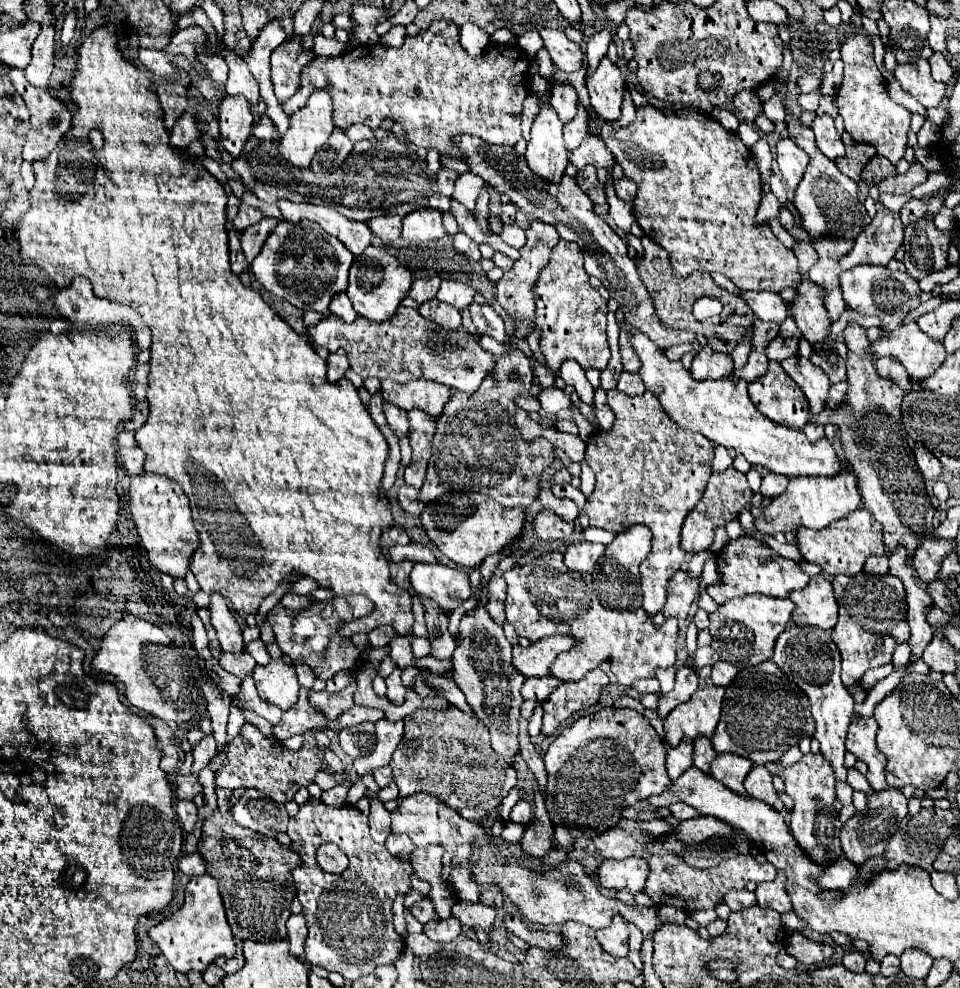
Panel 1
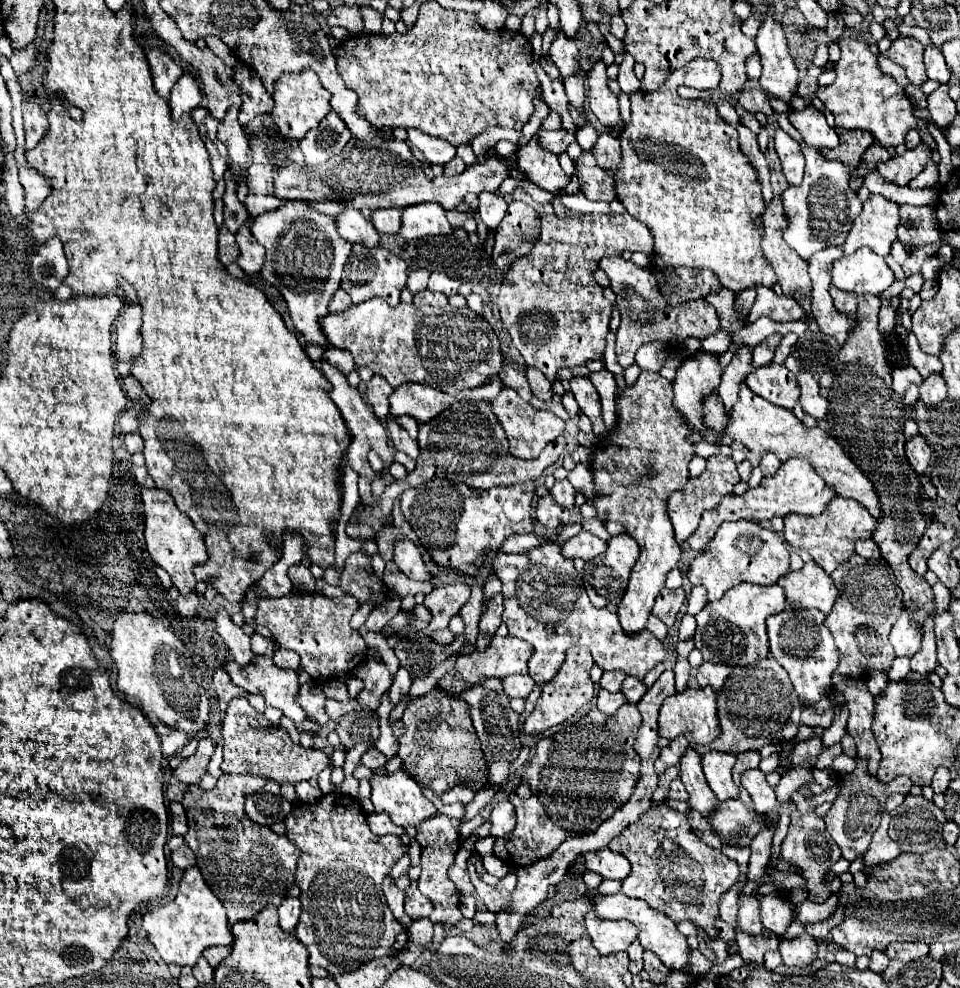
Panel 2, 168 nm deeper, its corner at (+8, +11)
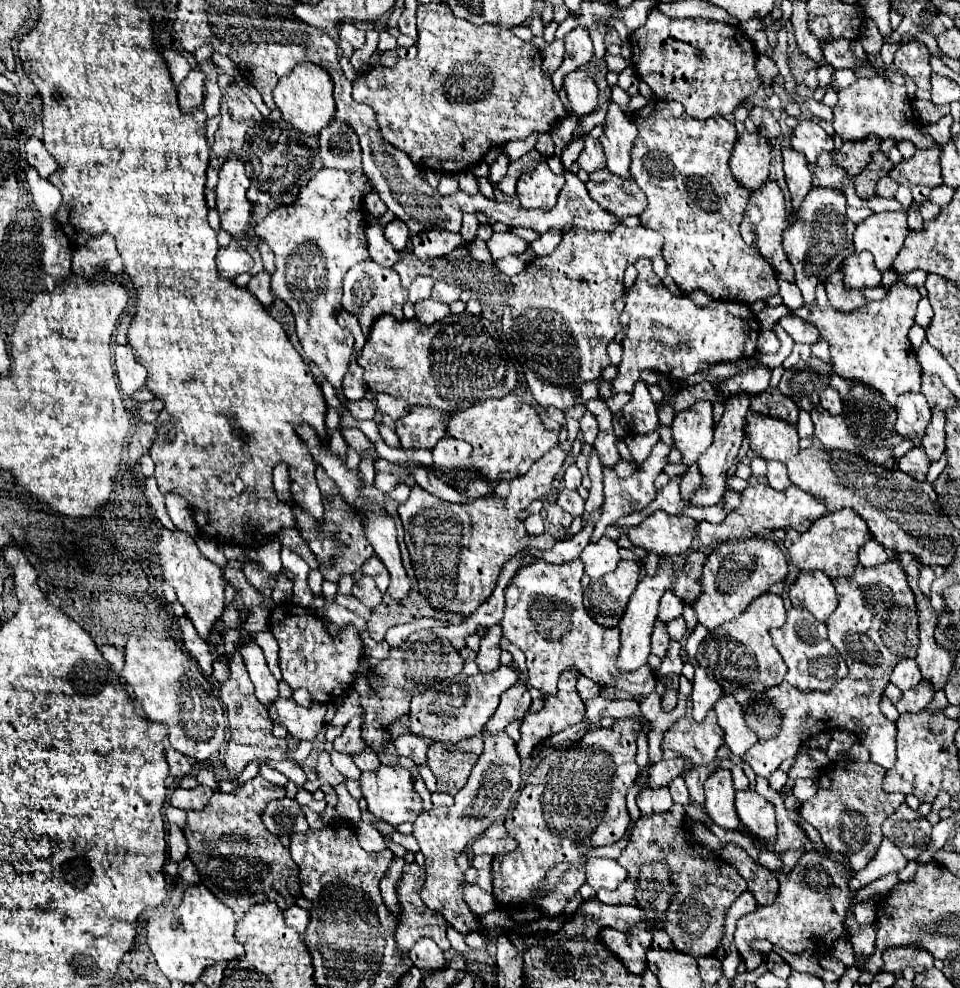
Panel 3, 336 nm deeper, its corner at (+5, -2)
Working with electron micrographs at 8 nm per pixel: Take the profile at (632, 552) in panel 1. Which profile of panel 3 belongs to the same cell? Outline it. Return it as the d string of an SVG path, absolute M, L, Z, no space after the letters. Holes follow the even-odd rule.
M620 560L614 572L604 574L600 580L592 580L584 590L584 606L588 614L602 626L616 626L638 584L638 576L638 562Z

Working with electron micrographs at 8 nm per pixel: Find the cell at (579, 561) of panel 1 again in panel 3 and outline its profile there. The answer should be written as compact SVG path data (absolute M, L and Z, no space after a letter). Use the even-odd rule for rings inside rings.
M602 536L598 542L590 542L582 554L580 560L584 564L586 574L594 580L600 578L604 574L608 574L610 570L614 570L614 566L618 564L620 556L618 556L618 546L616 542L612 542L610 538Z

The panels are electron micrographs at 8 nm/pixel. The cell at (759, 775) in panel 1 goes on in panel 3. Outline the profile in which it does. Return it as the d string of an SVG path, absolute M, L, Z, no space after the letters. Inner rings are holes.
M738 790L736 792L736 812L738 812L742 826L746 826L746 830L750 830L750 834L758 834L758 838L762 838L766 842L770 842L770 838L774 838L774 834L776 834L774 804L768 802L766 798L762 798L758 792Z

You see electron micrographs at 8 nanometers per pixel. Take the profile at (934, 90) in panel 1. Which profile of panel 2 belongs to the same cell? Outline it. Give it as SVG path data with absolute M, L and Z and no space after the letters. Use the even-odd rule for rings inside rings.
M897 37L891 43L891 47L885 51L885 57L903 65L909 81L915 87L921 87L927 81L927 73L925 73L925 65L923 65L923 51L925 51L925 47L917 39Z

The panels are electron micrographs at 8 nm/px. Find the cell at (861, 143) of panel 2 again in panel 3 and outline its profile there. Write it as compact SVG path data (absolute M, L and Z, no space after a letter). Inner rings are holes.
M868 136L858 142L844 142L840 150L834 150L832 160L836 166L846 170L846 174L856 176L868 166L872 154L878 150L880 150L880 140L876 136Z

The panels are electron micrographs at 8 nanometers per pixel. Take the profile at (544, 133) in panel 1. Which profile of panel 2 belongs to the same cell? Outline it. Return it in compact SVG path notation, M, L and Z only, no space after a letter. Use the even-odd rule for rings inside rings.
M533 137L531 143L521 147L517 153L519 153L519 159L517 159L519 171L537 187L553 193L555 189L571 181L571 177L561 169L557 155L537 145L537 137Z

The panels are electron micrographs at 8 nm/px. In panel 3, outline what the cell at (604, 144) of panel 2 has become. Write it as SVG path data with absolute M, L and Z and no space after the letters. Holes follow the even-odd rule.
M586 136L584 150L582 150L580 158L578 158L578 164L586 172L594 172L594 170L604 170L606 168L606 156L602 154L602 146L600 146L598 140L592 140L590 136Z

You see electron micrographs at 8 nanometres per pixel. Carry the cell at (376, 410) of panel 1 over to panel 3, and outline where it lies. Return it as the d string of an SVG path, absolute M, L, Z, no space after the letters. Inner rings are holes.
M384 392L376 394L376 408L380 410L380 414L388 414L394 420L402 418L410 410L410 406L406 402L402 402L400 398L394 398L390 394L384 394Z

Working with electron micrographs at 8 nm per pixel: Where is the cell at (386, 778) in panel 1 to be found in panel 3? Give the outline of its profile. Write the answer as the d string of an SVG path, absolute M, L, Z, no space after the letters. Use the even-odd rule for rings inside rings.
M366 748L362 754L354 756L354 762L358 764L360 770L368 770L368 772L376 772L382 766L382 760L378 758L376 752L372 752L370 748Z

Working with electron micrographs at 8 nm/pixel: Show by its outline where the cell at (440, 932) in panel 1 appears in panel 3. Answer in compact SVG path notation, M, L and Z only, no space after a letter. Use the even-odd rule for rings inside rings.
M420 938L412 950L410 950L410 960L416 968L420 968L422 972L432 972L442 968L444 962L444 952L438 948L438 944L430 938Z

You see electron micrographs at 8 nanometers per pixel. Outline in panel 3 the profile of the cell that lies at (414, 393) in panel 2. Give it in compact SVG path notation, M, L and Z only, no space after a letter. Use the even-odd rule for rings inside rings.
M414 406L410 412L396 420L396 434L404 450L408 448L428 448L432 450L436 442L446 436L448 414L438 408Z

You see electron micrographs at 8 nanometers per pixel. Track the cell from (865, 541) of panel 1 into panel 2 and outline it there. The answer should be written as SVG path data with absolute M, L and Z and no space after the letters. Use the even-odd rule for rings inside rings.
M833 497L827 509L817 517L799 517L787 515L785 517L785 539L791 547L807 551L815 563L819 563L827 573L833 573L843 561L847 561L855 553L855 541L871 539L877 527L877 519L871 517L863 505L855 503L853 499Z

